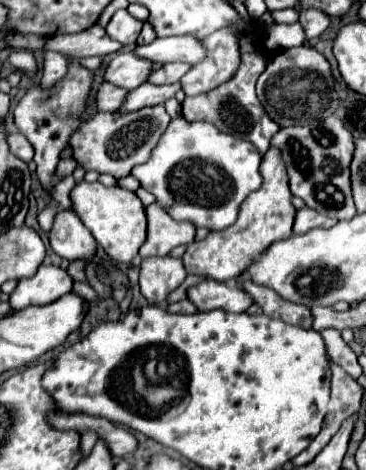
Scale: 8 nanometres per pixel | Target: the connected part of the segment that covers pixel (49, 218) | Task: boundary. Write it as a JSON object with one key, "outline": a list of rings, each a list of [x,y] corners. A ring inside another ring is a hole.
{"outline":[[[51,202],[51,204],[49,204],[49,206],[39,214],[39,224],[41,224],[43,232],[49,234],[49,228],[51,228],[51,224],[53,224],[55,214],[57,214],[57,202]]]}

